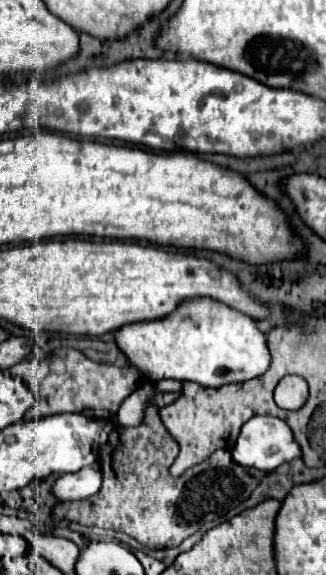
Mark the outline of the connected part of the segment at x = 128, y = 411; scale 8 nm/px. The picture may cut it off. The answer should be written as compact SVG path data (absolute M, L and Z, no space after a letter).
M150 383L142 385L138 391L134 391L134 395L130 395L118 409L116 419L120 425L128 425L128 427L136 427L142 421L142 411L146 409L146 405L150 403L150 397L154 393L154 387Z

